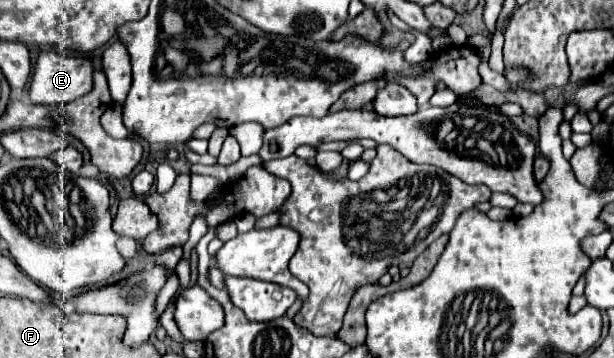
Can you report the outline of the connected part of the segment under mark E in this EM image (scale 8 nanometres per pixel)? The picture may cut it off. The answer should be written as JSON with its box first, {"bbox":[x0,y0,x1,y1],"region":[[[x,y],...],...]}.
{"bbox":[31,52,93,104],"region":[[[41,52],[31,78],[31,102],[35,104],[69,104],[93,88],[93,62],[87,56],[65,56],[59,52]]]}

